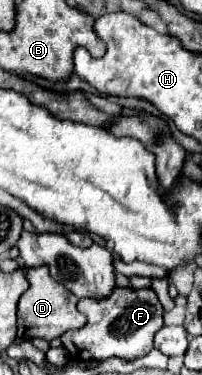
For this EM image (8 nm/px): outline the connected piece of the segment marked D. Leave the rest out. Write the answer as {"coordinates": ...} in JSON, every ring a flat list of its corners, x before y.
{"coordinates":[[47,265,41,267,27,267,25,277,29,281,29,289,21,295,19,299,19,309,17,309,17,337,21,341,31,341,31,339,45,339,51,341,55,337,61,337,69,329,81,329,87,323,87,317,77,309,77,297,63,289,59,281,55,281,49,275]]}

